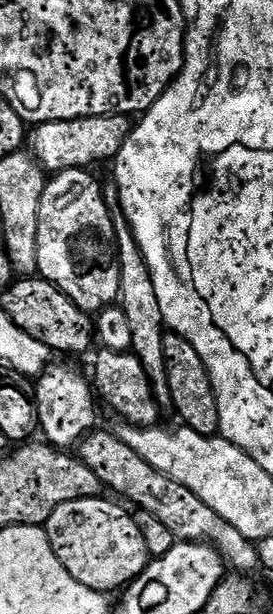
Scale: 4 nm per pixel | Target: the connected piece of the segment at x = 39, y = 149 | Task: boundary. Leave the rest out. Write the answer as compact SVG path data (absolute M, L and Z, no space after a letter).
M116 112L72 121L50 121L44 125L36 125L30 130L29 153L51 175L70 169L87 169L98 161L110 162L114 159L121 151L125 139L131 134L132 128L132 118Z

